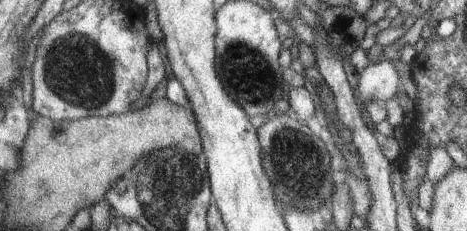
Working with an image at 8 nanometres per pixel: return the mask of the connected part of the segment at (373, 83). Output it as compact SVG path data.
M389 60L368 64L359 74L357 81L357 103L362 109L369 100L383 100L396 95L400 89L399 74Z

